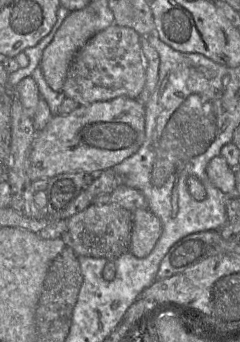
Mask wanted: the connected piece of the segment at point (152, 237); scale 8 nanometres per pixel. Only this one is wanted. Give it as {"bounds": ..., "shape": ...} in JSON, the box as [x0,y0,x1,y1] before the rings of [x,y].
{"bounds":[129,209,162,258],"shape":[[[149,209],[132,211],[132,233],[129,252],[137,258],[144,258],[154,249],[162,234],[160,219]]]}

